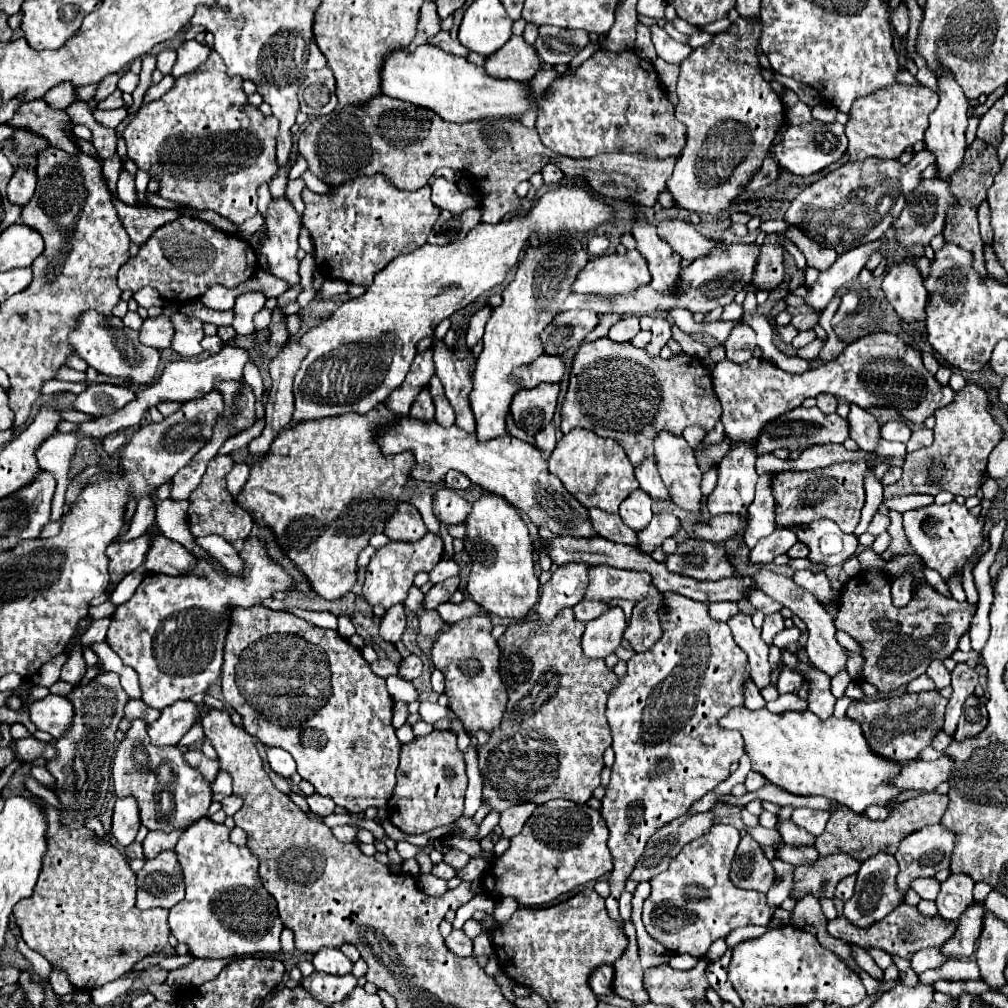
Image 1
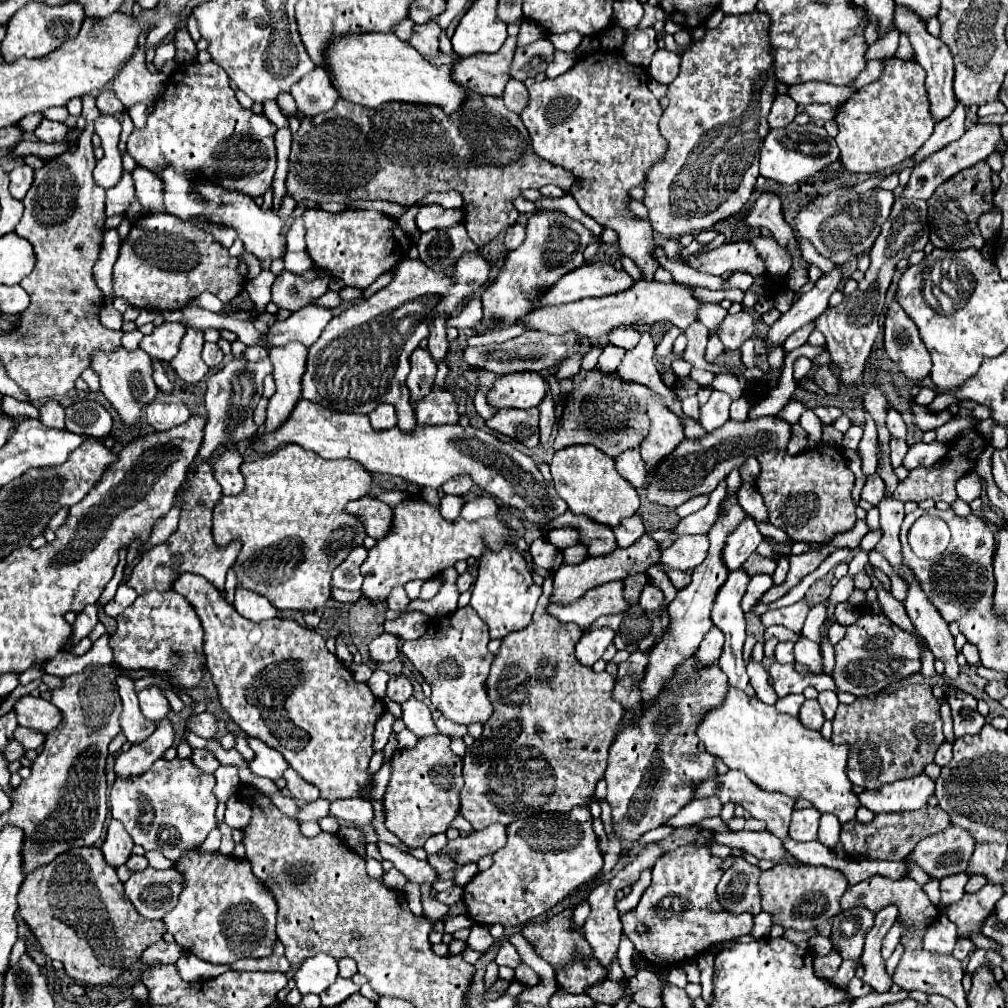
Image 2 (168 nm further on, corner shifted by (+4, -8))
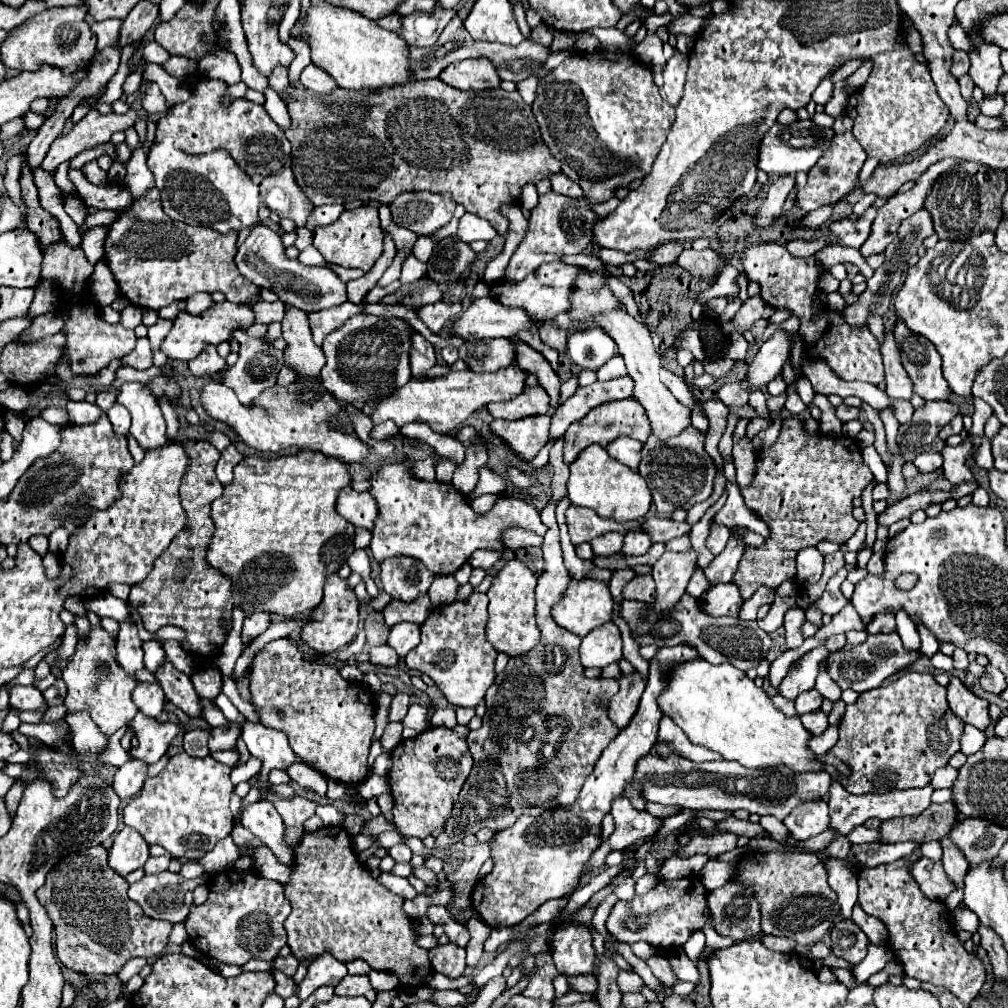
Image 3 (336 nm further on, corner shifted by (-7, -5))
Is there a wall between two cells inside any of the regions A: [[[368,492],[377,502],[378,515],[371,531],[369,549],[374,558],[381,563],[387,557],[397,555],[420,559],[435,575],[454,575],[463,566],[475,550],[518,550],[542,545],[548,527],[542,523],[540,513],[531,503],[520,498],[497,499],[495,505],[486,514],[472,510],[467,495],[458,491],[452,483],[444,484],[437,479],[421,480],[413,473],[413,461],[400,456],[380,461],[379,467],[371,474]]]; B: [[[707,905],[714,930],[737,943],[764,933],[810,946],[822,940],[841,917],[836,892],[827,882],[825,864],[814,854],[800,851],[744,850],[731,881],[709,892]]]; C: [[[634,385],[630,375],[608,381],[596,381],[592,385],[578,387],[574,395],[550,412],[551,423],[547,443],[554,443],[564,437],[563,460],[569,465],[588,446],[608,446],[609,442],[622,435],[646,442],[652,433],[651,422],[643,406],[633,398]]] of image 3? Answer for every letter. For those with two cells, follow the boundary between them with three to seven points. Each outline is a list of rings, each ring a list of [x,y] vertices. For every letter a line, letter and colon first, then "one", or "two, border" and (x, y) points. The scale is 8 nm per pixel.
A: two, border (542, 537), (530, 529), (511, 526), (501, 534), (501, 543), (505, 547)
B: two, border (731, 881), (740, 882), (750, 889), (757, 901), (762, 932)
C: two, border (632, 397), (607, 401), (593, 407), (574, 421), (563, 436)

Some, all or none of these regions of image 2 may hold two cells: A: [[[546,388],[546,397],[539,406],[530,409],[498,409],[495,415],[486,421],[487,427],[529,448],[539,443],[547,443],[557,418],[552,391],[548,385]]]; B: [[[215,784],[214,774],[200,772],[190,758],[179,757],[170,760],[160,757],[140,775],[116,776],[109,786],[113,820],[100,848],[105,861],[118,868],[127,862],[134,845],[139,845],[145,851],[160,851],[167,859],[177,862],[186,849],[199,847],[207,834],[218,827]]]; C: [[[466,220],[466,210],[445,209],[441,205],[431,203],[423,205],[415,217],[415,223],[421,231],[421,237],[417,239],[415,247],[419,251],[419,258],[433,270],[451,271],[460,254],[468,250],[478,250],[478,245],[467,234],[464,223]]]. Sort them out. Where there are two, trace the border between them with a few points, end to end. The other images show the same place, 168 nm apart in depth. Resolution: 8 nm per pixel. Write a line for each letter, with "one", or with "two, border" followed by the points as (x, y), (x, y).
A: two, border (539, 406), (538, 429), (540, 442)
B: two, border (113, 820), (116, 819), (124, 827), (136, 844)
C: two, border (463, 224), (444, 228), (431, 228), (422, 232)

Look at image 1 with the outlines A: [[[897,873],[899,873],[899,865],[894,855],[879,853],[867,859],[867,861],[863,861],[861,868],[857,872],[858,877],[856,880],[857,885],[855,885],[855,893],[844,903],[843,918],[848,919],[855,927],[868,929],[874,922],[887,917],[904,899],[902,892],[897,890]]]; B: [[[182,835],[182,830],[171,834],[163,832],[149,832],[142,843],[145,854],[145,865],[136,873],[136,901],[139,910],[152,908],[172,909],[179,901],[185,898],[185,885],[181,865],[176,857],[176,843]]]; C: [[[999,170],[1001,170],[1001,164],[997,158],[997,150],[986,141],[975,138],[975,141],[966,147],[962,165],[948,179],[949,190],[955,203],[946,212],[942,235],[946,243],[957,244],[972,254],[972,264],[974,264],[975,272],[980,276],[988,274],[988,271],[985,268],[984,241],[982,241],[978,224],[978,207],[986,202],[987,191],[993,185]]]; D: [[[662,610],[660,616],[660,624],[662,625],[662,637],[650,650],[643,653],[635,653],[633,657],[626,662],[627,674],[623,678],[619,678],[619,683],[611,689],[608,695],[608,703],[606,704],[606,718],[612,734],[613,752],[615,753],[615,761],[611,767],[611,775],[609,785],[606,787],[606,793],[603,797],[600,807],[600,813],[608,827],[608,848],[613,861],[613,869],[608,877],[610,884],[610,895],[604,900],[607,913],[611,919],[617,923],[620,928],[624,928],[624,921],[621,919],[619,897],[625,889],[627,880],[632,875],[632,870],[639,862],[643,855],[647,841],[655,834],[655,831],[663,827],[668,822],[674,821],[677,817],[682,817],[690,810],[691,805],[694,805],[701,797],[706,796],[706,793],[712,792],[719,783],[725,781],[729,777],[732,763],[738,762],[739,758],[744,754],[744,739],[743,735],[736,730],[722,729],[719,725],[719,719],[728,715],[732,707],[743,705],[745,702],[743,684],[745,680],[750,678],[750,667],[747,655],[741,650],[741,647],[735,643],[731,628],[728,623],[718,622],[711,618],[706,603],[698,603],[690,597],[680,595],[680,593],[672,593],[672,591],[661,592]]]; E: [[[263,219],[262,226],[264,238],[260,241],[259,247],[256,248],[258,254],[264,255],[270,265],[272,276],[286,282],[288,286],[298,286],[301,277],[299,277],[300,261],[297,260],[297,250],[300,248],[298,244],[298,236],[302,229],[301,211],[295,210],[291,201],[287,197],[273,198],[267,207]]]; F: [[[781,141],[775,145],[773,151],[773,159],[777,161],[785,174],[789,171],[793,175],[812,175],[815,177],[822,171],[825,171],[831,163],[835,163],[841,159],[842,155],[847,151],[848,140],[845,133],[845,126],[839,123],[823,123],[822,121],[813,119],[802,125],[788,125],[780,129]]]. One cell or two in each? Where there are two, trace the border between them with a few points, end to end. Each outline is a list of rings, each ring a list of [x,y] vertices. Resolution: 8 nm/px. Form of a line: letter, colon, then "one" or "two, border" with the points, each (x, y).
A: one
B: two, border (174, 850), (165, 849), (154, 857), (146, 859)
C: one
D: one
E: one
F: one

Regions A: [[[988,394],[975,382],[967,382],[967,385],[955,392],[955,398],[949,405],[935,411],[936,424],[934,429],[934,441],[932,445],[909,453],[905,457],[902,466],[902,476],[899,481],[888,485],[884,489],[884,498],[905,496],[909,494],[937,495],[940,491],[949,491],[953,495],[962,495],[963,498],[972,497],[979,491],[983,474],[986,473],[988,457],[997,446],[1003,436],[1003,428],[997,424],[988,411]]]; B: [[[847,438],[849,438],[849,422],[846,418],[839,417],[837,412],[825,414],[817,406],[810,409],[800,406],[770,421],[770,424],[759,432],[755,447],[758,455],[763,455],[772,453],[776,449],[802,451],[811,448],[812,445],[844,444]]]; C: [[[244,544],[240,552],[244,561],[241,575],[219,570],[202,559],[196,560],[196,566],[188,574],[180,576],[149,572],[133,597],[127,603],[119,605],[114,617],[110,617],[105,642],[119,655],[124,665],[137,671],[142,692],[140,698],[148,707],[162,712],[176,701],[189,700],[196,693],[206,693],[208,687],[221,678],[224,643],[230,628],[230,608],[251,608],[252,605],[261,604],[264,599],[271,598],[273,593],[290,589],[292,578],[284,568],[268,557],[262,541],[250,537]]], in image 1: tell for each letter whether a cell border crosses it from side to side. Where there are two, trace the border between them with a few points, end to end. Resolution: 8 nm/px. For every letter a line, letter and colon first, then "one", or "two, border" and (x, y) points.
A: one
B: one
C: one

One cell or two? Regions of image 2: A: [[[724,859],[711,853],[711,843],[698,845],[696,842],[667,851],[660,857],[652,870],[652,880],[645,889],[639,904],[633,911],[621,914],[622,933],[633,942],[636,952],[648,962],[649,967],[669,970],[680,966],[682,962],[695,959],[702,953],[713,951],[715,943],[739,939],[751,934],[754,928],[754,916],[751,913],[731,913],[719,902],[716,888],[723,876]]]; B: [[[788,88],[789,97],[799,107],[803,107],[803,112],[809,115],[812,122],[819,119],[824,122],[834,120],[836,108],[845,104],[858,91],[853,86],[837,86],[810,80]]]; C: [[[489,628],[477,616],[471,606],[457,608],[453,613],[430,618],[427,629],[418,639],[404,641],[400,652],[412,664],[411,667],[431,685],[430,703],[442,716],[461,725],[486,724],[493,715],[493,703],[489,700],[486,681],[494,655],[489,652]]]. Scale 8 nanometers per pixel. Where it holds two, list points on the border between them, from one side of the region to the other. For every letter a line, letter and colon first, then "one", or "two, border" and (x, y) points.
A: one
B: two, border (803, 107), (811, 102), (818, 102), (830, 104), (835, 108)
C: one

